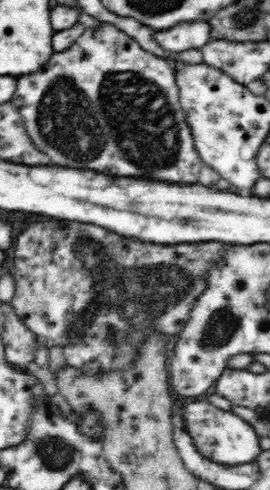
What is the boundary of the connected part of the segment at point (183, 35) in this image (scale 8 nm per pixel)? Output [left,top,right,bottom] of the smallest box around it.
[154,21,211,52]

